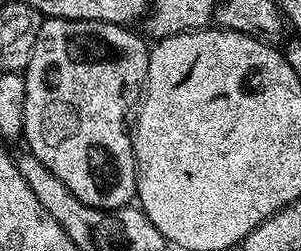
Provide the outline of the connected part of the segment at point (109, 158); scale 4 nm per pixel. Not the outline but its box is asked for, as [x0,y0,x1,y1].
[23,18,150,210]

